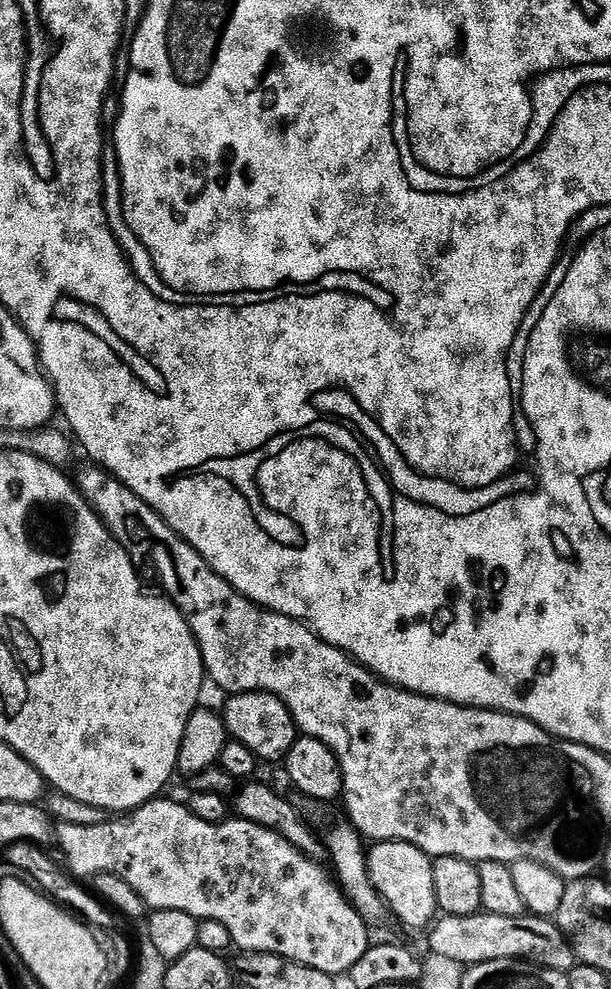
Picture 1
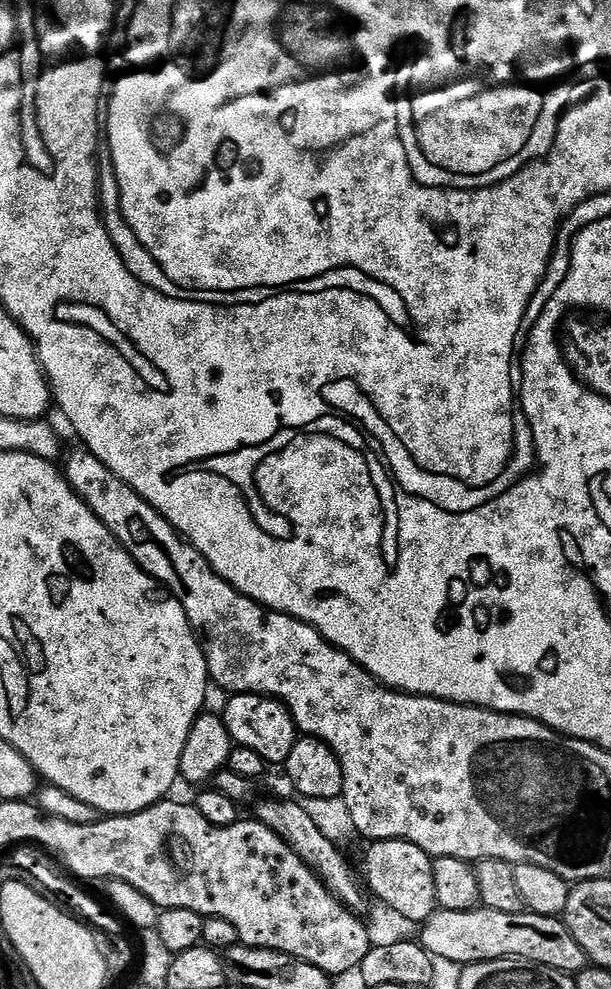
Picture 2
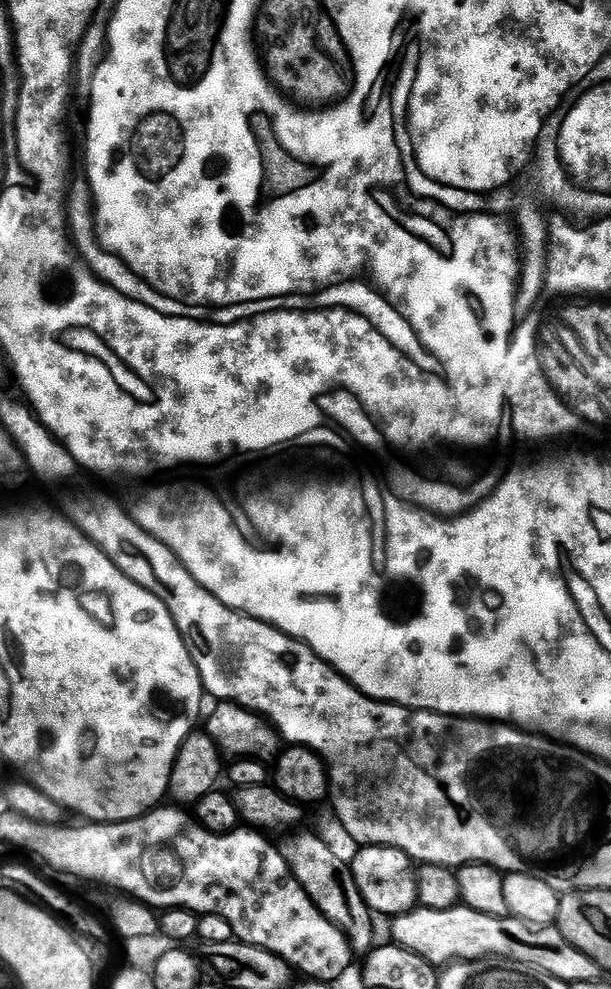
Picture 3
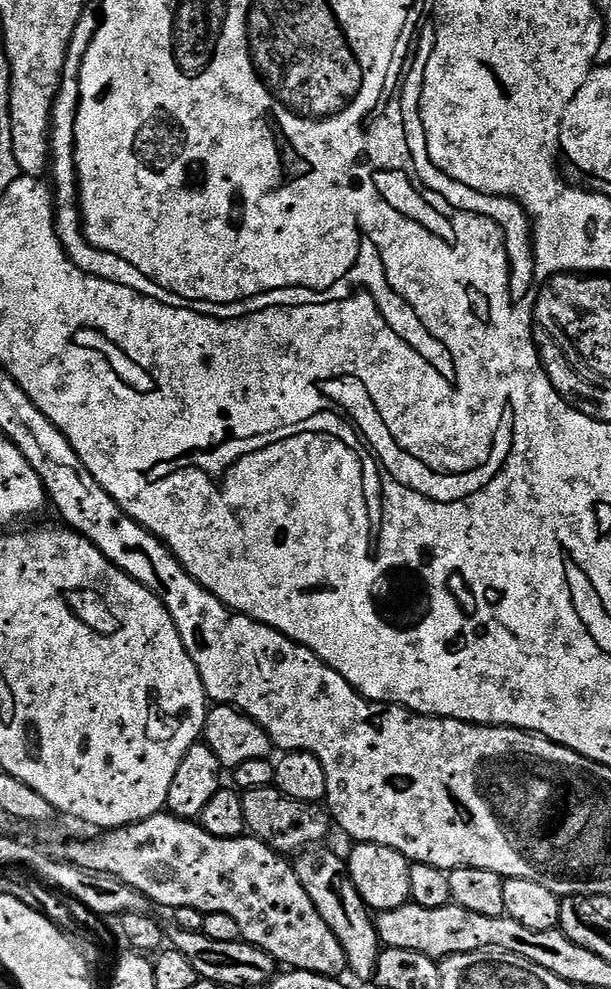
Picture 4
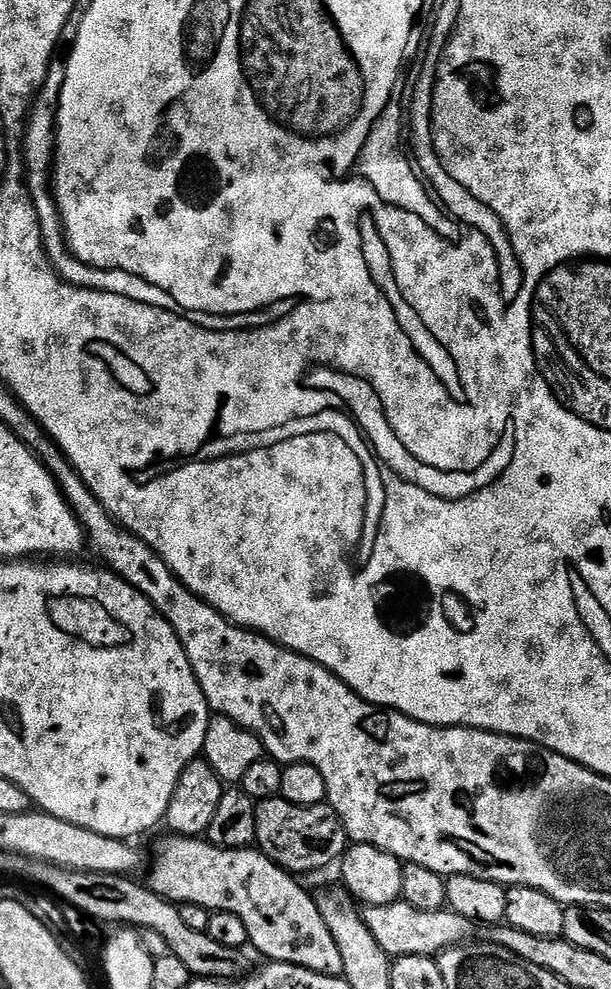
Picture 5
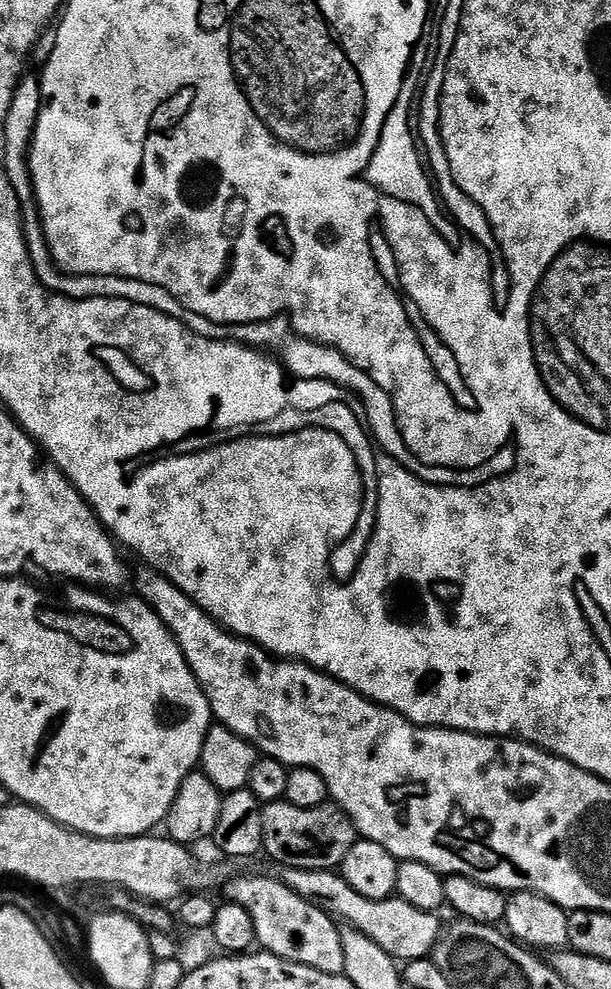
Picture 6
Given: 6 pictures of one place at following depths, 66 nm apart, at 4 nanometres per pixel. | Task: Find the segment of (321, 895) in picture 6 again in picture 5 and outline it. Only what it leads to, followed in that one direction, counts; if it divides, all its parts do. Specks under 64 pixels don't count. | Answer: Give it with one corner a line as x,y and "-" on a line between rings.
397,902
386,906
365,907
362,912
370,934
374,934
374,942
382,946
389,958
405,956
406,954
422,954
435,957
445,948
453,948
455,944
464,944
474,931
472,921
459,916
457,912
423,912
414,910
414,906

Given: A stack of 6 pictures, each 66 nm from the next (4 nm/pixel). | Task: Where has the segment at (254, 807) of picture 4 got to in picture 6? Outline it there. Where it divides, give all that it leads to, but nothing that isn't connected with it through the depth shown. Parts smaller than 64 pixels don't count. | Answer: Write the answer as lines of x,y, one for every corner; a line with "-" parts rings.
282,799
262,807
263,855
277,860
284,868
339,869
346,854
350,854
350,846
354,846
357,839
358,833
352,825
352,819
335,802
313,808
303,808
289,804
287,800

